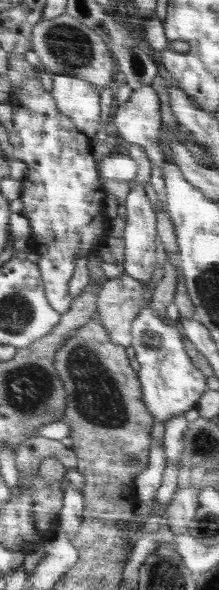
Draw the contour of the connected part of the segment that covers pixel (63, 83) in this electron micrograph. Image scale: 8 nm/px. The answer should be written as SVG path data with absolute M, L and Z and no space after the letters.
M70 74L46 76L61 112L69 115L82 133L93 138L98 131L105 131L101 86Z

